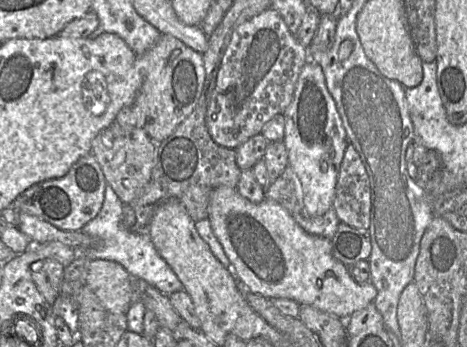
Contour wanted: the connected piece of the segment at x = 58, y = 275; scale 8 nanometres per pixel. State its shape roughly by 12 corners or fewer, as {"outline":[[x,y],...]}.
{"outline":[[54,259],[31,264],[32,280],[51,306],[60,295],[64,266]]}

